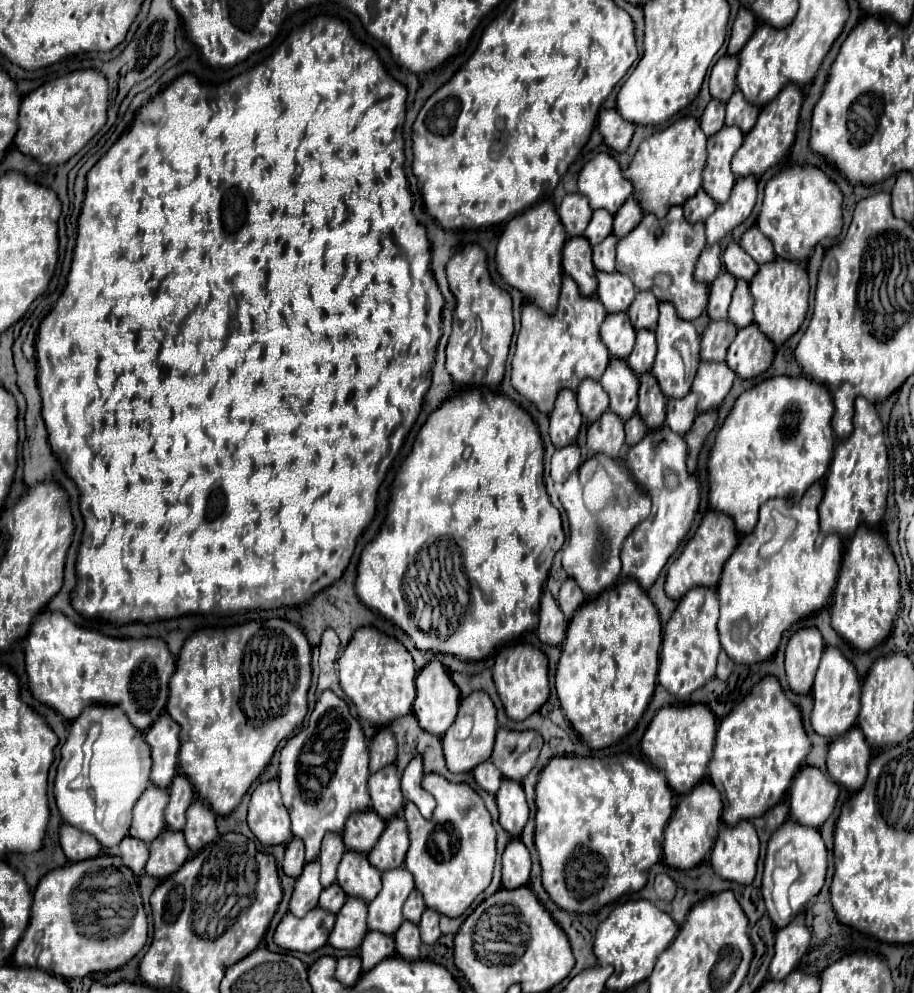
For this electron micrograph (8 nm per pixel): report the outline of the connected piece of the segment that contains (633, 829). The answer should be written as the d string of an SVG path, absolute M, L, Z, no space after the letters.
M642 756L550 758L550 762L540 770L536 784L534 844L542 864L544 890L552 902L568 912L592 914L628 892L638 892L646 884L650 866L662 858L662 834L670 814L672 790L668 790L664 774L652 770L648 760Z

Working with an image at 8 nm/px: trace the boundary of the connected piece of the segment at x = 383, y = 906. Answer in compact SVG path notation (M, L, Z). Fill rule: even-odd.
M404 866L384 870L380 894L368 902L368 930L380 930L392 936L404 922L402 906L412 888L412 874Z

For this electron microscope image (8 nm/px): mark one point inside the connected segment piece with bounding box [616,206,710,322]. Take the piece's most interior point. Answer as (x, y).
(641, 256)

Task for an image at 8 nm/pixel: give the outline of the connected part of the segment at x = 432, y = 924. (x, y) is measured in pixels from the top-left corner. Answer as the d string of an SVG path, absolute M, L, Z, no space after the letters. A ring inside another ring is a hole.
M424 910L422 920L420 920L420 936L424 944L434 944L440 938L440 928L438 928L438 916L434 910Z

